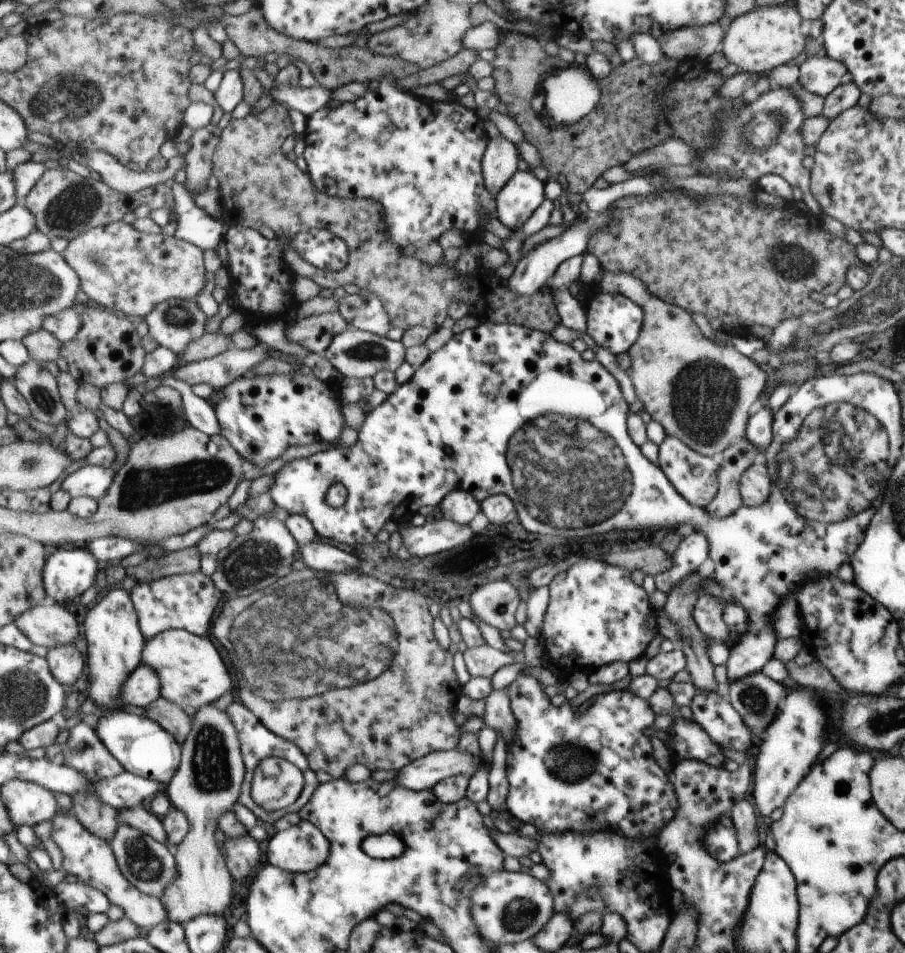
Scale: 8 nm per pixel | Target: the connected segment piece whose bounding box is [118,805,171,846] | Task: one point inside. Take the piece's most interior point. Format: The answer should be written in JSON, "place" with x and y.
{"place":[138,817]}

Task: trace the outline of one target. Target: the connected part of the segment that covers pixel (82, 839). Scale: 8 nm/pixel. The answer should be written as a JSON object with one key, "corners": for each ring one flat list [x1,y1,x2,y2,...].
{"corners":[[61,810,55,816,53,839,61,848,64,855,64,870,68,876,87,882,90,886,102,891,112,905,121,906,126,913,126,917,132,919,142,928,155,929,159,924,170,920,166,906,161,899,148,896,140,892,119,869,118,858,115,857,114,848,109,840,94,836,73,813,66,816]]}

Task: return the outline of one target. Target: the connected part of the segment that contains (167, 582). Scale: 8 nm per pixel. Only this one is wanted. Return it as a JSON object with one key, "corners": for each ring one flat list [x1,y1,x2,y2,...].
{"corners":[[202,570,194,574,161,578,153,583,137,583,130,591,130,596,138,610,142,632,147,641,174,629,182,629,196,636,206,636,215,620,213,614,219,602,225,598,214,586,212,578]]}

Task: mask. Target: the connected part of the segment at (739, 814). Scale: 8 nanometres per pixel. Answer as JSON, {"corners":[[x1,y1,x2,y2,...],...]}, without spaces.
{"corners":[[741,797,728,811,730,820,734,822,737,854,739,856,752,852,758,846,762,846,761,842,758,842,757,839,757,824,755,824,755,810,753,808,747,800]]}

